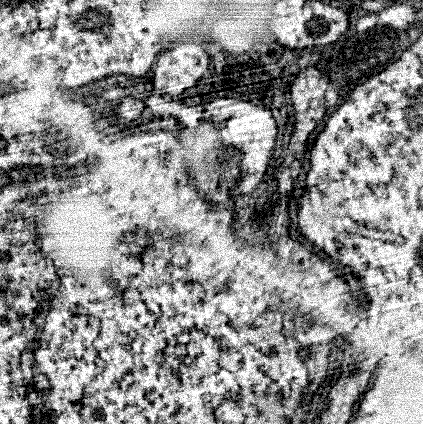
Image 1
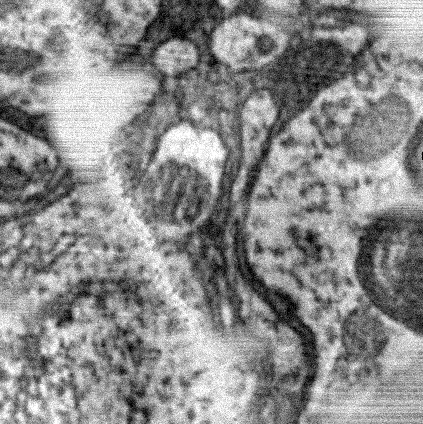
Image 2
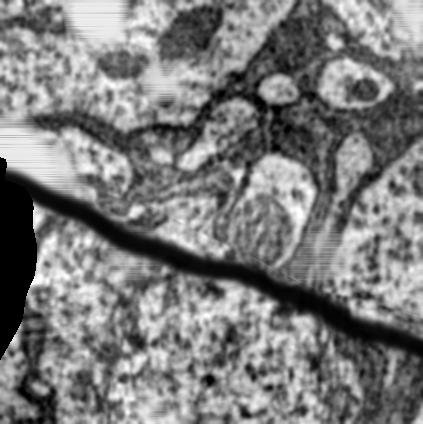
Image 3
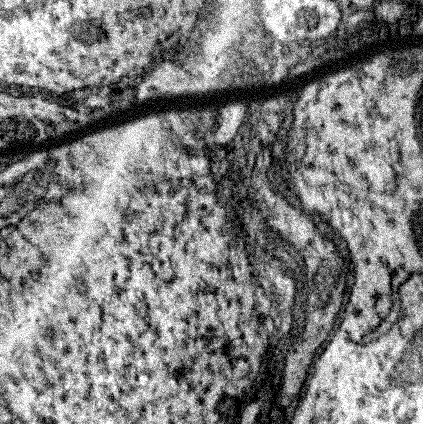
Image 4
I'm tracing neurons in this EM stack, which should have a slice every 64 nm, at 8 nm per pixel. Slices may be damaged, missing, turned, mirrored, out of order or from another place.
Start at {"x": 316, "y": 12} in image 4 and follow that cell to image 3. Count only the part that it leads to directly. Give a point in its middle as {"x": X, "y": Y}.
{"x": 344, "y": 85}

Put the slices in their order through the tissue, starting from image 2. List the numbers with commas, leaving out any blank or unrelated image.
2, 3, 1, 4

